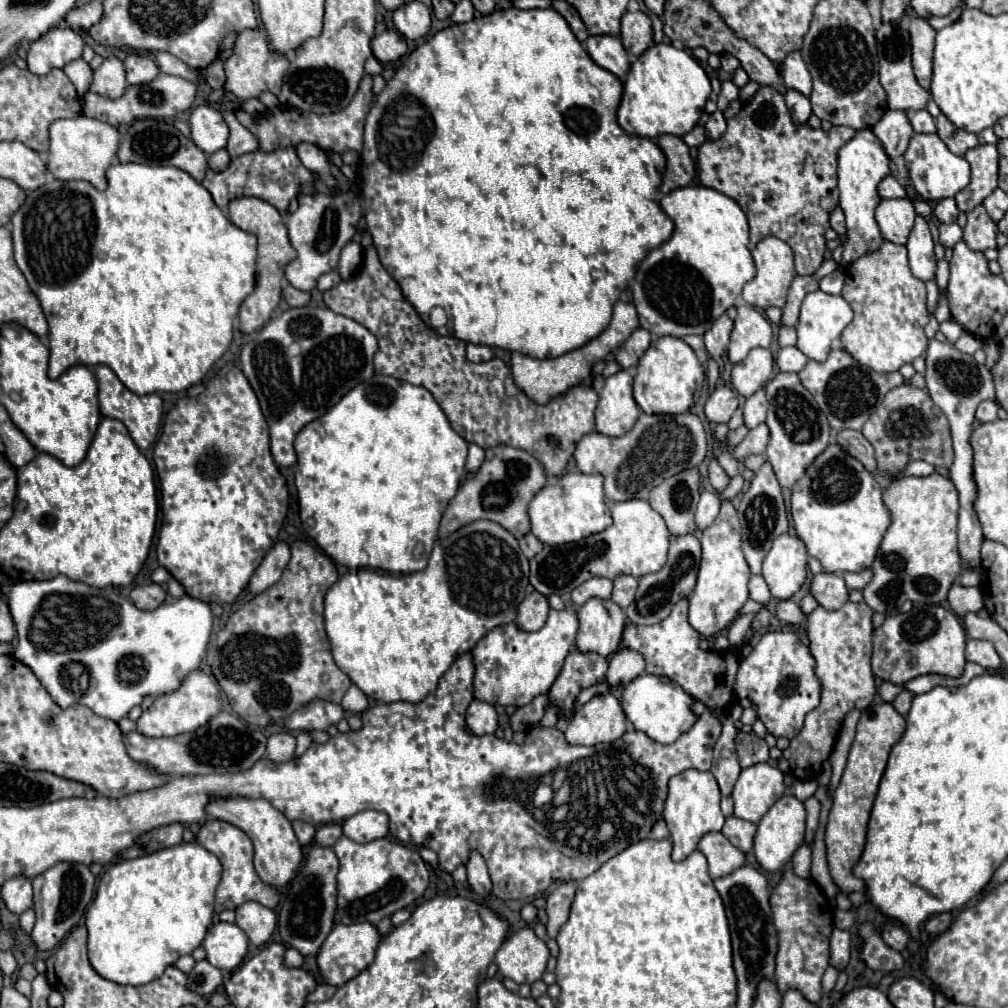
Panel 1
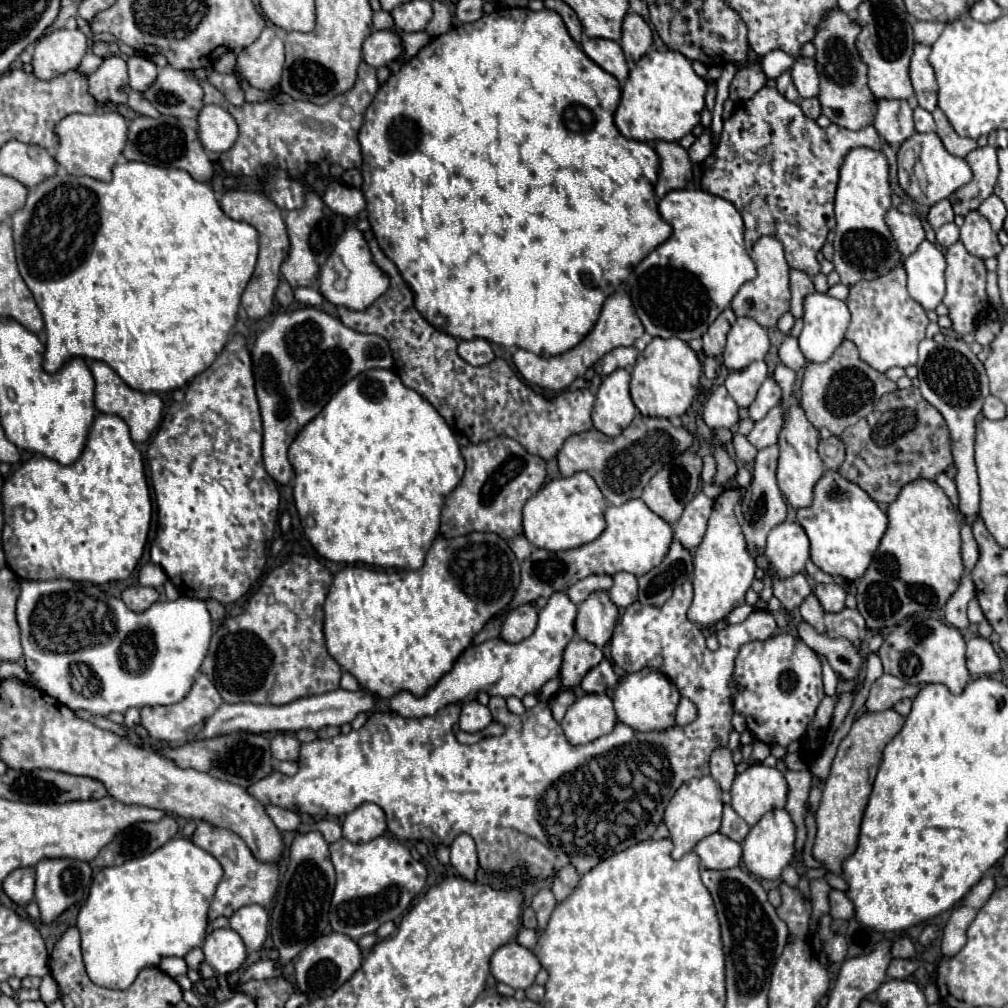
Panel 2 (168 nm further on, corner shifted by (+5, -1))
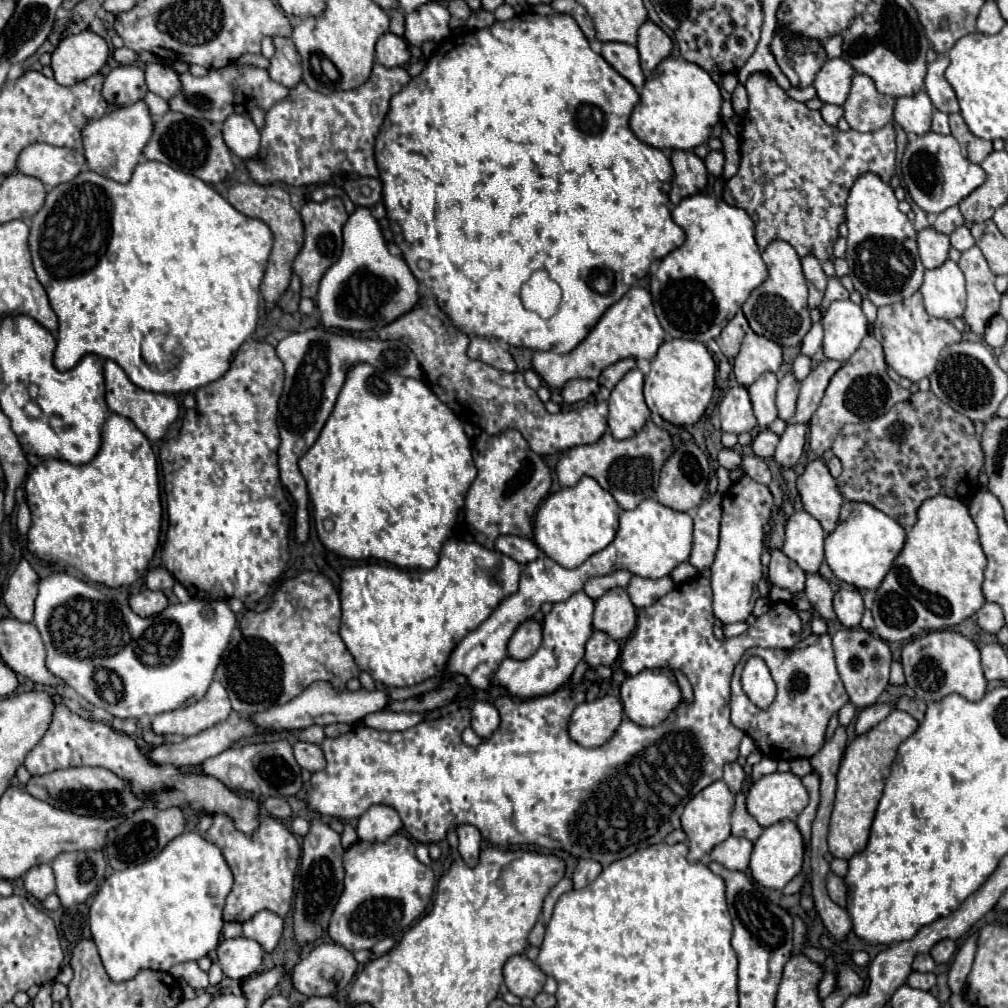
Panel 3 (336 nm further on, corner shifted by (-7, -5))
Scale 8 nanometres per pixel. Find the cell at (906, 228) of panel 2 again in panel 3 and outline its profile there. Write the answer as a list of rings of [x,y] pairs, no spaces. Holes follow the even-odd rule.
[[[932,226],[920,230],[916,242],[924,268],[938,268],[948,258],[950,240],[946,234],[936,232]]]

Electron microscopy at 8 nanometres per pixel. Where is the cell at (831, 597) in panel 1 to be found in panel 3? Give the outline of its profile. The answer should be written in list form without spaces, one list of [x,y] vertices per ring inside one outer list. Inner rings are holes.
[[[840,588],[834,594],[834,612],[838,616],[838,620],[846,626],[858,626],[862,612],[864,612],[864,604],[862,604],[862,596],[858,594],[858,590],[844,590]]]

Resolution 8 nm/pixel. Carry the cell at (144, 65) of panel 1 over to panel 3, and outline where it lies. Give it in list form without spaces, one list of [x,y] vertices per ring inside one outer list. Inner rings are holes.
[[[146,64],[146,86],[156,96],[168,100],[180,92],[178,74],[164,64]]]

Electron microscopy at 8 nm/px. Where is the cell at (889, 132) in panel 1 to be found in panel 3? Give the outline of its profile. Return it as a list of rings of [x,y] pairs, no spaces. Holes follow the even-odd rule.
[[[918,92],[914,96],[902,96],[902,98],[896,98],[894,122],[898,122],[904,128],[904,132],[922,136],[930,130],[932,110],[934,106],[926,92]]]

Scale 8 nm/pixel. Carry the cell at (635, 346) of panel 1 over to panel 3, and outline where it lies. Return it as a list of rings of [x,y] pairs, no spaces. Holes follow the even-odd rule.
[[[636,358],[618,360],[616,364],[612,364],[610,368],[606,368],[606,370],[600,374],[598,378],[599,385],[612,390],[612,388],[622,380],[622,376],[624,376],[628,370],[632,370],[632,368],[636,368]]]

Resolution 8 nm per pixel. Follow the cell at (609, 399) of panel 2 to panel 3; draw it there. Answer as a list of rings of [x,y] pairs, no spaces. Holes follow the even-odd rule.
[[[638,368],[630,370],[608,398],[608,428],[616,440],[634,436],[650,418],[650,410],[642,396],[644,376]]]

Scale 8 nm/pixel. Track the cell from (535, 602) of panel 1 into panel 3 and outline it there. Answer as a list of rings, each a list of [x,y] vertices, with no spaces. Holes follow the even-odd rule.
[[[536,620],[522,622],[508,642],[508,654],[512,658],[530,658],[542,644],[542,626]]]

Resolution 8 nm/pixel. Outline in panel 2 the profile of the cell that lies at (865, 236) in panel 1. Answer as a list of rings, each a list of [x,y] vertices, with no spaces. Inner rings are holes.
[[[854,148],[840,168],[836,190],[836,238],[834,238],[834,268],[844,286],[854,286],[860,280],[876,280],[902,264],[902,254],[896,248],[892,232],[884,220],[892,208],[888,162],[886,156],[870,148]]]

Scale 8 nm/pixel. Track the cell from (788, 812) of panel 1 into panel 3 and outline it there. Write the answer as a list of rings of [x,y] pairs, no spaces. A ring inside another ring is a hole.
[[[782,820],[762,832],[762,836],[754,842],[754,852],[750,858],[750,872],[754,880],[766,888],[784,890],[784,886],[802,870],[804,864],[804,840],[802,834],[792,820]]]

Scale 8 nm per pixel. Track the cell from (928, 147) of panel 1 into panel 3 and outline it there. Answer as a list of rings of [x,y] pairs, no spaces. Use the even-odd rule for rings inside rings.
[[[926,132],[924,136],[910,138],[902,158],[902,172],[912,200],[924,212],[934,214],[940,214],[942,210],[960,204],[962,198],[966,198],[986,180],[984,170],[960,154],[960,146],[954,136],[944,136],[936,132]]]

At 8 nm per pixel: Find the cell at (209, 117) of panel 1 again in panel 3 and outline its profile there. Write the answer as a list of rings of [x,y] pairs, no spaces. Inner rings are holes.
[[[230,114],[222,124],[224,142],[238,158],[252,158],[260,146],[260,134],[254,122],[244,114]]]

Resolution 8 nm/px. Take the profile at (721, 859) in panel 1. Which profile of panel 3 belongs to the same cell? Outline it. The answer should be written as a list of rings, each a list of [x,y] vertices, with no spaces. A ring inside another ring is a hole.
[[[730,836],[722,844],[718,844],[708,856],[710,856],[710,860],[722,864],[728,870],[748,870],[750,854],[752,854],[750,840]]]

